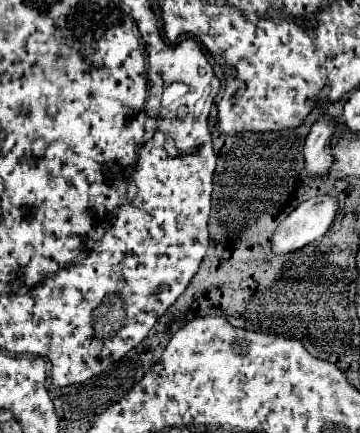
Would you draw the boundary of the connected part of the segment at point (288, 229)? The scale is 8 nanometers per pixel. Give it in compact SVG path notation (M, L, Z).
M322 194L298 204L272 234L272 252L288 254L322 238L338 212L338 200Z

